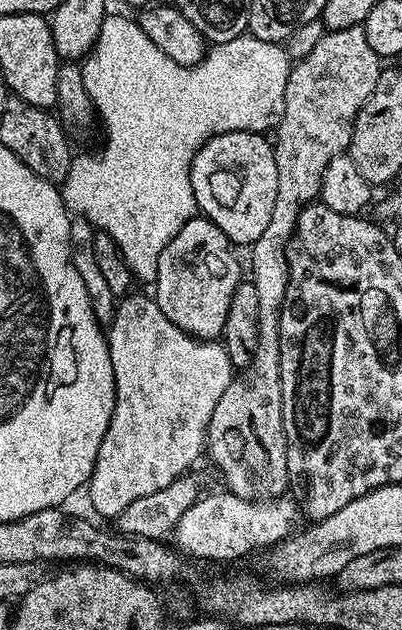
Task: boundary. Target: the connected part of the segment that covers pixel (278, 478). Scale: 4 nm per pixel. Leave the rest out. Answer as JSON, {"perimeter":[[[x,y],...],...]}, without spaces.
{"perimeter":[[[364,27],[347,30],[326,31],[323,38],[302,60],[296,61],[289,69],[287,78],[287,94],[281,121],[276,128],[279,142],[273,146],[275,170],[277,171],[277,193],[275,194],[275,210],[271,210],[271,222],[267,222],[267,230],[259,234],[259,238],[251,245],[253,252],[249,256],[249,264],[253,267],[251,283],[255,286],[259,297],[259,346],[255,346],[255,354],[251,362],[244,365],[242,374],[234,375],[233,380],[223,390],[223,398],[215,405],[211,414],[207,433],[207,456],[225,475],[224,487],[239,498],[248,500],[275,500],[286,495],[290,487],[287,470],[287,446],[283,430],[283,410],[281,409],[281,347],[279,346],[279,318],[283,310],[283,298],[287,294],[289,281],[289,243],[293,241],[293,231],[297,228],[297,219],[301,211],[314,203],[321,194],[323,170],[327,170],[327,162],[331,158],[348,153],[349,143],[353,141],[353,123],[361,107],[367,102],[371,90],[375,90],[375,82],[379,82],[379,74],[383,70],[383,60],[371,50],[367,42]]]}

